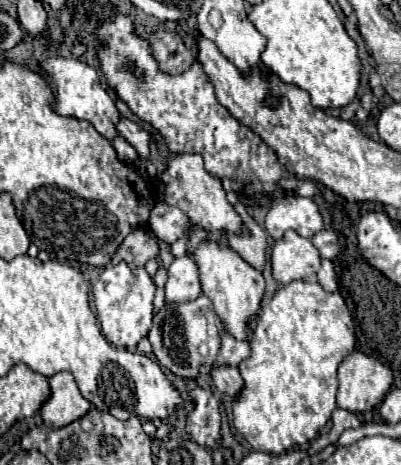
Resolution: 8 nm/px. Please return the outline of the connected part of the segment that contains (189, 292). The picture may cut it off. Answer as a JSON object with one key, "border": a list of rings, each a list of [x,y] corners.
{"border":[[[190,256],[176,258],[168,266],[168,280],[164,286],[166,304],[180,304],[190,302],[200,296],[200,280],[198,280],[198,266]]]}

